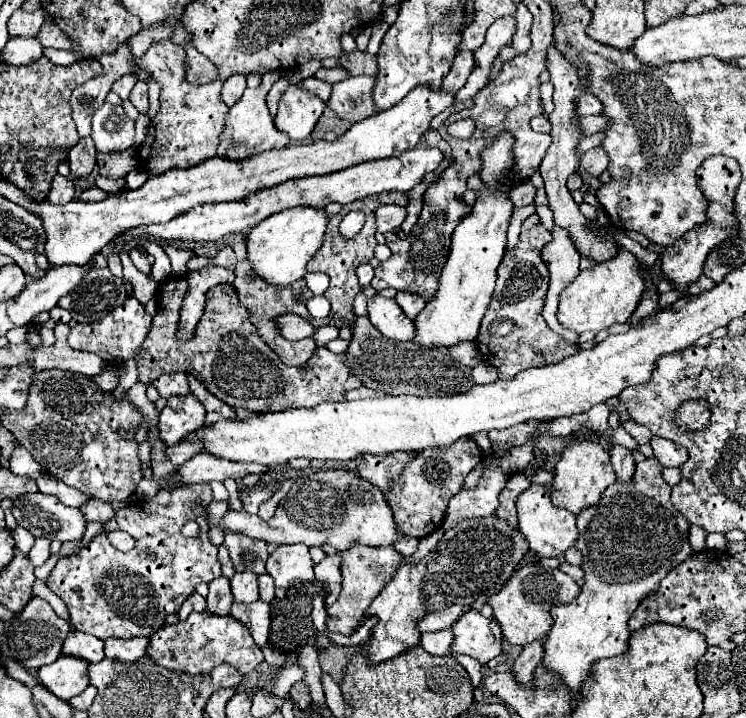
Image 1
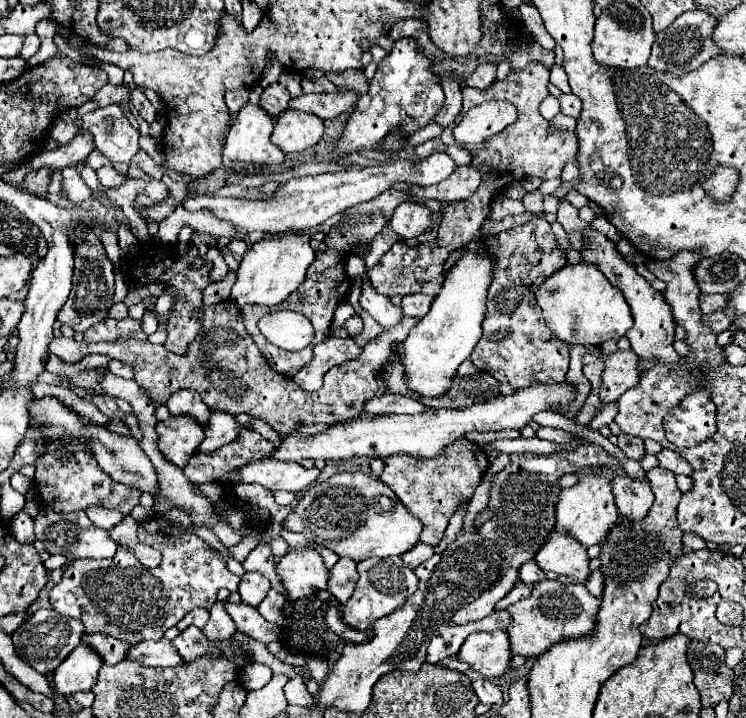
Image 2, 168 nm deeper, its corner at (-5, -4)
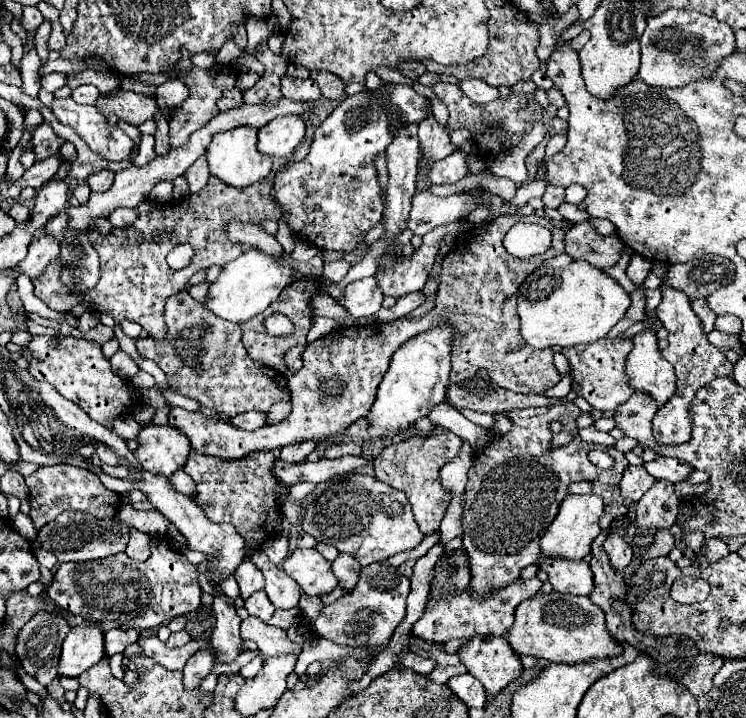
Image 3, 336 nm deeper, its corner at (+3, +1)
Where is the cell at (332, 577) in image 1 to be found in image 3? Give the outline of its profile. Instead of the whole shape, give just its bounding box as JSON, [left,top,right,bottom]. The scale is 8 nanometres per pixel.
[332,553,360,589]

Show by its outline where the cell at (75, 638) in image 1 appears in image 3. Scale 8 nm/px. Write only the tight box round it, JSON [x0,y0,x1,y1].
[106,629,140,655]

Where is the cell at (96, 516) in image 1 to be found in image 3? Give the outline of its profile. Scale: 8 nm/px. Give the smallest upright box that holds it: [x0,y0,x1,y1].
[126,531,150,561]

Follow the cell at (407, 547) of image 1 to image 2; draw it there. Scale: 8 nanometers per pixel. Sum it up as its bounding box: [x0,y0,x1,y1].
[402,542,434,570]

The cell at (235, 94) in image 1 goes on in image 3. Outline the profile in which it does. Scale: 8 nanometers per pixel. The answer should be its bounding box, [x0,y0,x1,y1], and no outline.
[218,87,242,111]

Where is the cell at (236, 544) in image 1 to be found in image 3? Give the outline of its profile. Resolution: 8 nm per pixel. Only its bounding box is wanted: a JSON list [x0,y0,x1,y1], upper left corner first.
[250,551,300,609]

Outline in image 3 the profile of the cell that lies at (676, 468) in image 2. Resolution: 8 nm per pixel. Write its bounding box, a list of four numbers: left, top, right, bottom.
[644,457,694,485]

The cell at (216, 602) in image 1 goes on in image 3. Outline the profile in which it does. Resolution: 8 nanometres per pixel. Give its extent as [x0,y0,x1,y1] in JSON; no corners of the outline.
[184,651,214,689]

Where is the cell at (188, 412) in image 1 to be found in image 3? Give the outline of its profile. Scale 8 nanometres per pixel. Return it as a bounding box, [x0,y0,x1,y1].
[134,425,190,477]

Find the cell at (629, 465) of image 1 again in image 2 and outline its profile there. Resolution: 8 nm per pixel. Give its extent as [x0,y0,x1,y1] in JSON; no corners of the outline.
[612,474,654,520]

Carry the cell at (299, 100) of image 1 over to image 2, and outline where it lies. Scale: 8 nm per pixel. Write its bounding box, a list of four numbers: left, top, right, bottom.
[272,110,324,154]

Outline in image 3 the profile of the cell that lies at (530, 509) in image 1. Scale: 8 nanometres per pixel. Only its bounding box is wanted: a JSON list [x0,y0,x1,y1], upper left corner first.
[540,559,594,595]

